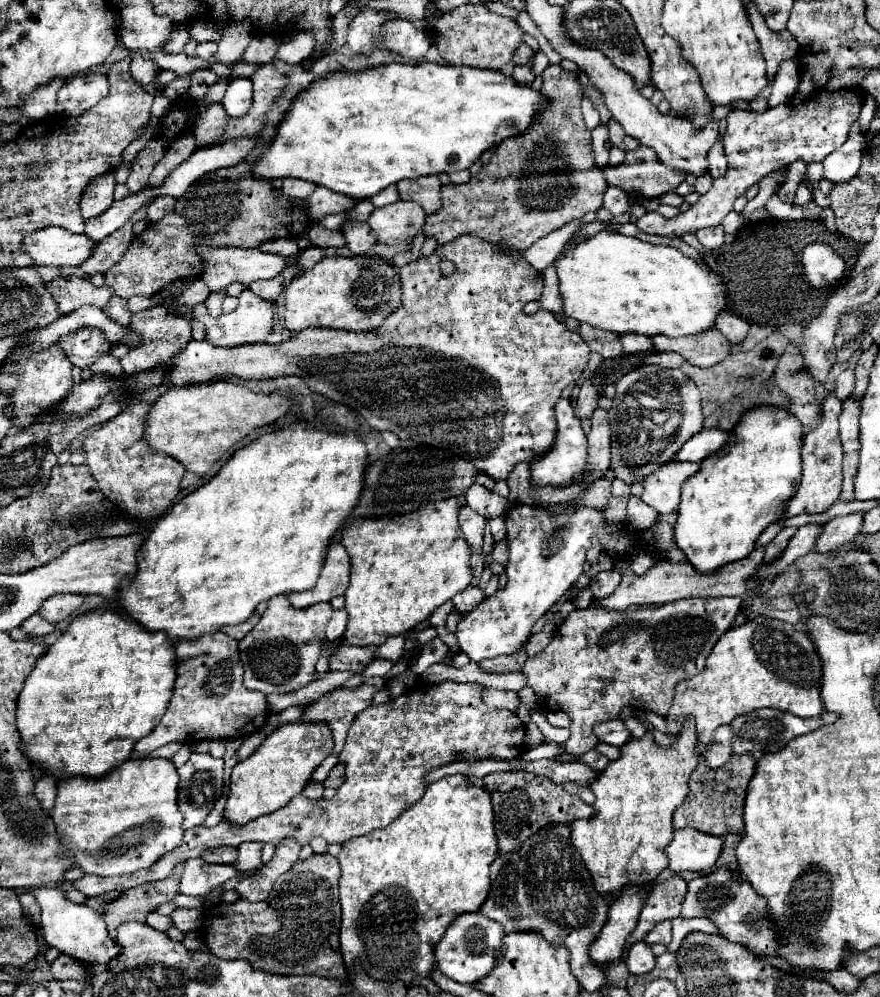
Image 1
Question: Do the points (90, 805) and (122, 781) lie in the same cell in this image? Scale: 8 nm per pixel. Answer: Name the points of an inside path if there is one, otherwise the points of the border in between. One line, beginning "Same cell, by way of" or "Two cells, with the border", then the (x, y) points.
Same cell, by way of (89, 807), (106, 807)

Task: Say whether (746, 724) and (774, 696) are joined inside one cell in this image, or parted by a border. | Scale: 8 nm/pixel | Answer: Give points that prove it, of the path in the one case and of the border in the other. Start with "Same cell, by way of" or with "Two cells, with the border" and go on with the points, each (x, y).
Two cells, with the border (730, 724), (738, 716), (764, 708), (778, 709), (793, 713), (793, 715), (802, 718), (816, 717), (826, 710)

